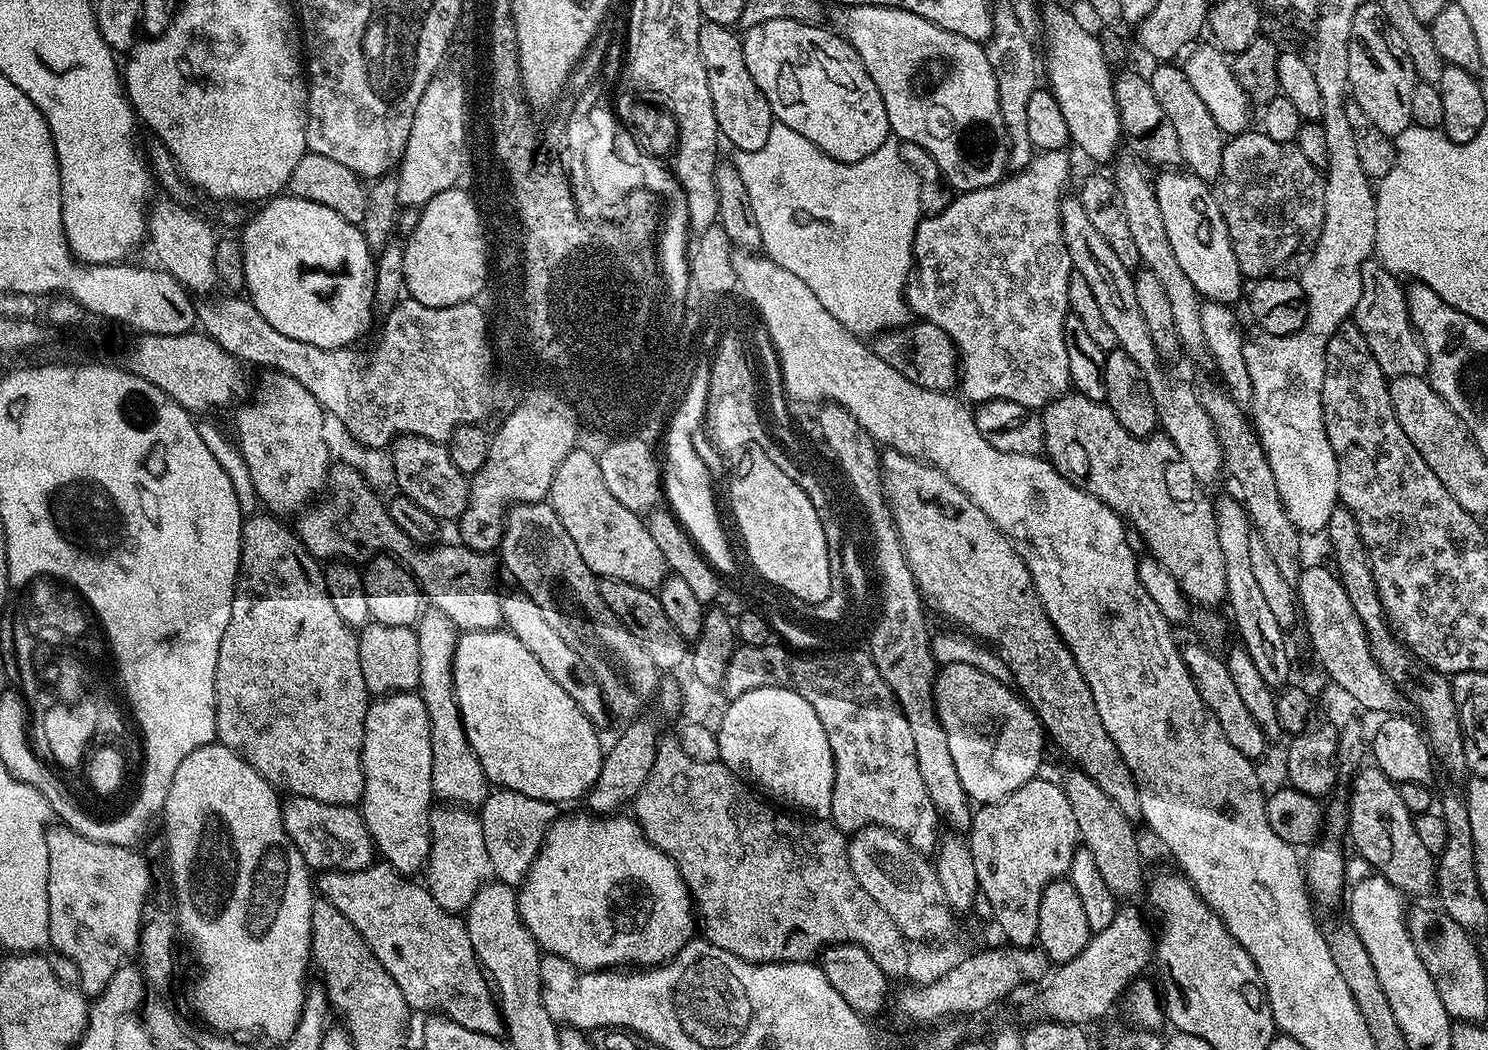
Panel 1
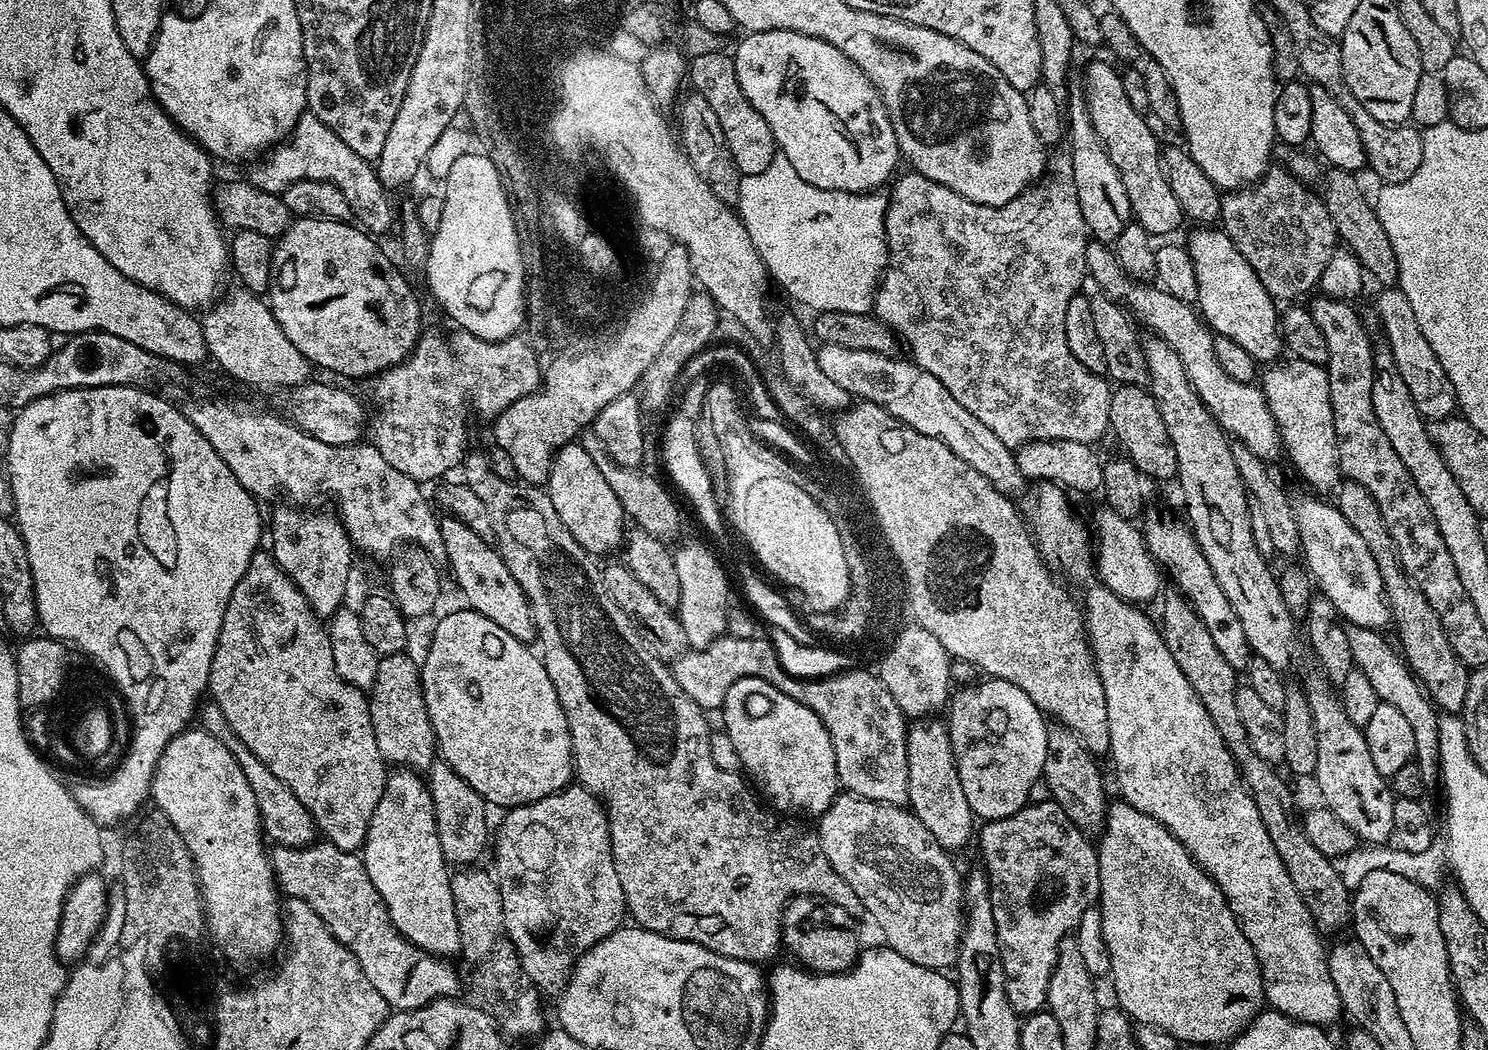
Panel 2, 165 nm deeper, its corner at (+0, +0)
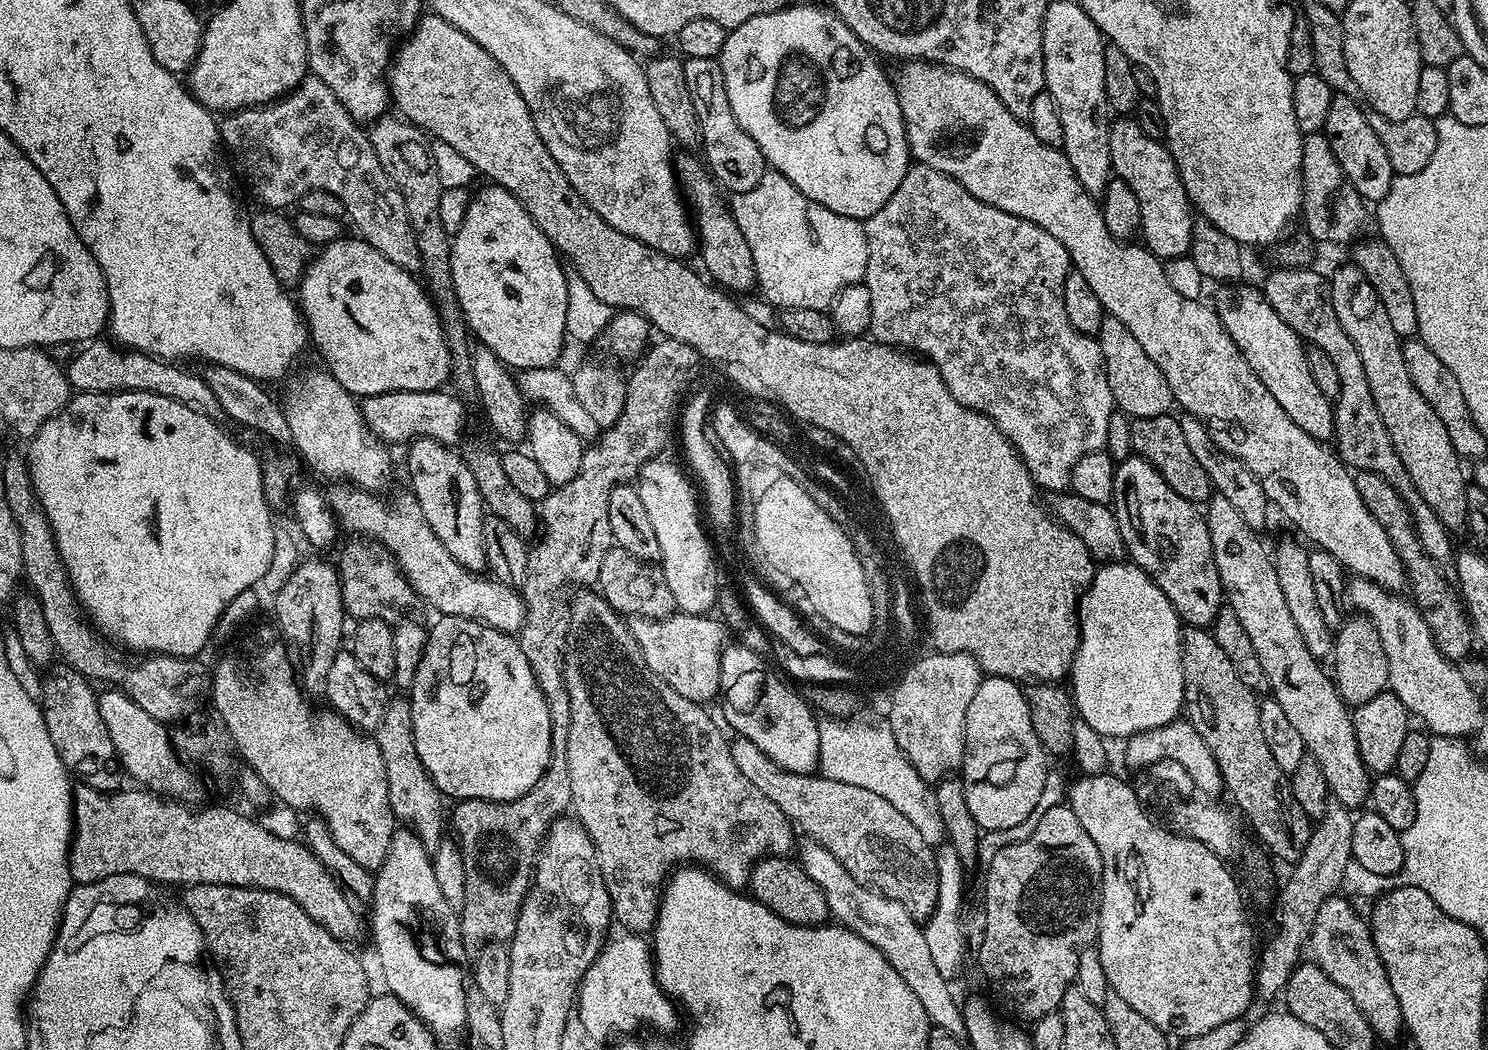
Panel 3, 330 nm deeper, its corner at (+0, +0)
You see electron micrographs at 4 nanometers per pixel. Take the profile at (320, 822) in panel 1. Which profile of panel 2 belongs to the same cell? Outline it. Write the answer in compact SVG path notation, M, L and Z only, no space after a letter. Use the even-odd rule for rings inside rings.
M211 702L201 703L198 708L198 724L211 736L218 738L218 742L222 742L226 750L230 750L234 762L242 766L242 774L246 774L246 782L254 792L254 802L258 802L260 826L265 837L273 845L291 848L305 848L306 845L313 843L317 839L318 829L306 806L302 806L302 802L294 798L294 790L290 790L286 782L278 782L278 778L274 778L274 774L270 774L270 770L266 770L266 766L262 766L262 762L254 758L254 754L250 754L246 742L242 742L242 738L238 738L238 734L230 730L230 722L226 722L226 714L222 714L219 706Z

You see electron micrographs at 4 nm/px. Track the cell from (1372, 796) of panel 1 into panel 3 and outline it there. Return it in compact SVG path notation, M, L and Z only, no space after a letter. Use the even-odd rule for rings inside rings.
M1218 494L1213 495L1206 505L1206 519L1210 530L1210 542L1214 550L1214 562L1218 566L1220 585L1224 587L1227 607L1234 614L1238 614L1238 622L1242 622L1242 630L1254 645L1254 654L1258 654L1258 662L1262 662L1262 670L1266 670L1268 687L1271 699L1282 706L1286 718L1294 722L1294 730L1302 734L1302 742L1307 755L1313 756L1326 774L1328 791L1339 803L1349 810L1356 810L1361 807L1360 803L1367 801L1370 796L1370 773L1368 767L1362 762L1358 754L1358 742L1354 738L1354 726L1350 715L1349 705L1336 690L1333 677L1324 673L1325 665L1306 650L1306 642L1302 642L1302 634L1298 634L1298 626L1294 626L1294 618L1286 606L1286 597L1282 594L1282 586L1278 586L1278 574L1274 570L1272 556L1264 549L1261 537Z

